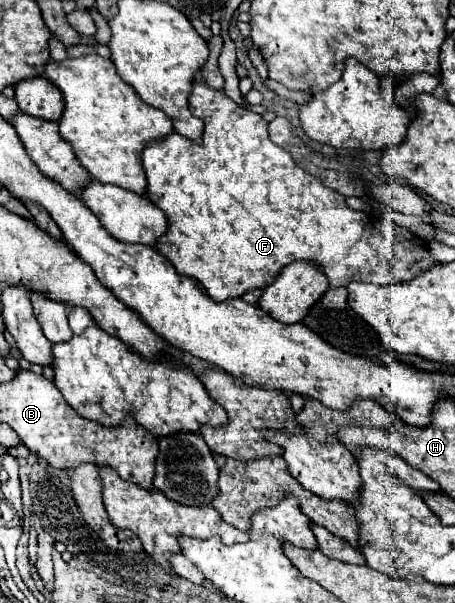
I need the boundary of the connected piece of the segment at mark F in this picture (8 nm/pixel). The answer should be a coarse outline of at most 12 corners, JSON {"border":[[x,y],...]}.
{"border":[[192,83],[202,143],[142,151],[156,249],[214,301],[318,263],[330,287],[436,265],[346,207],[262,115]]}

